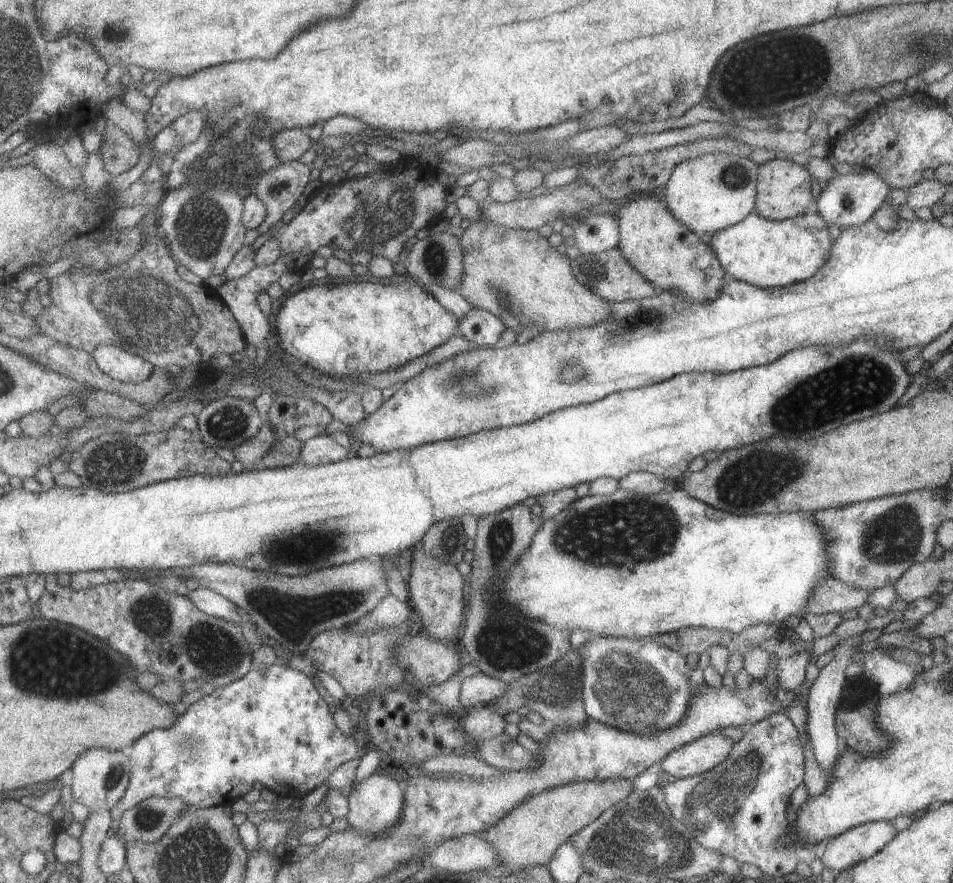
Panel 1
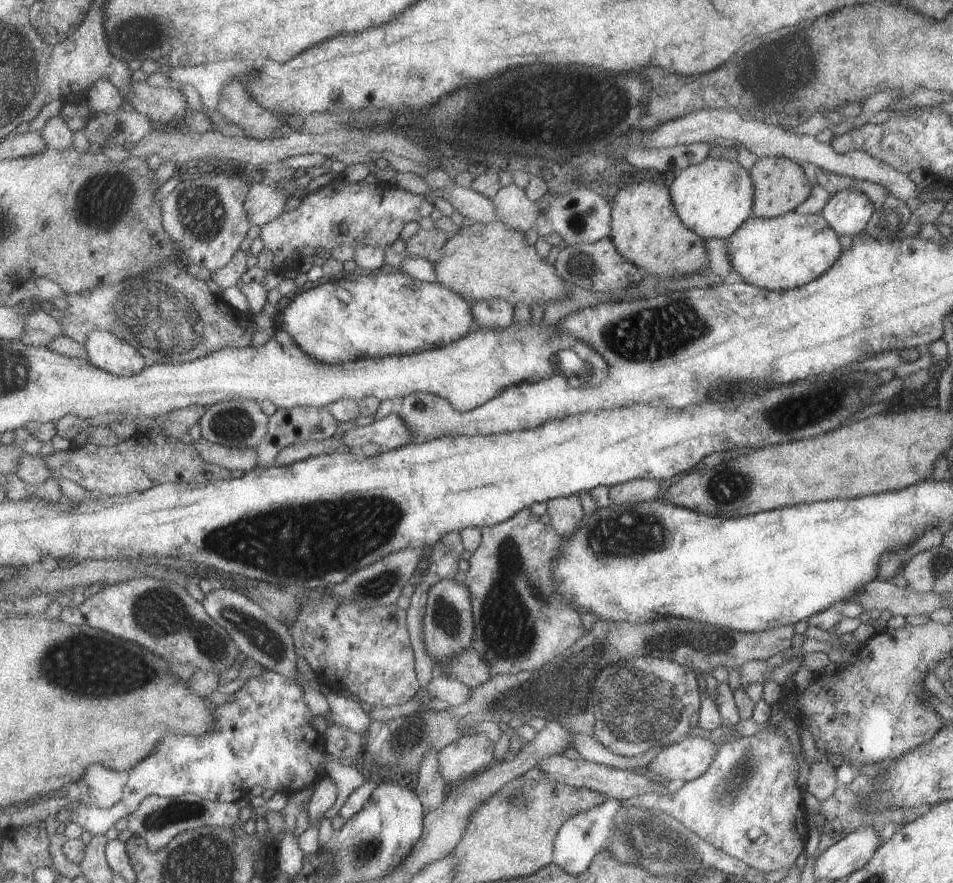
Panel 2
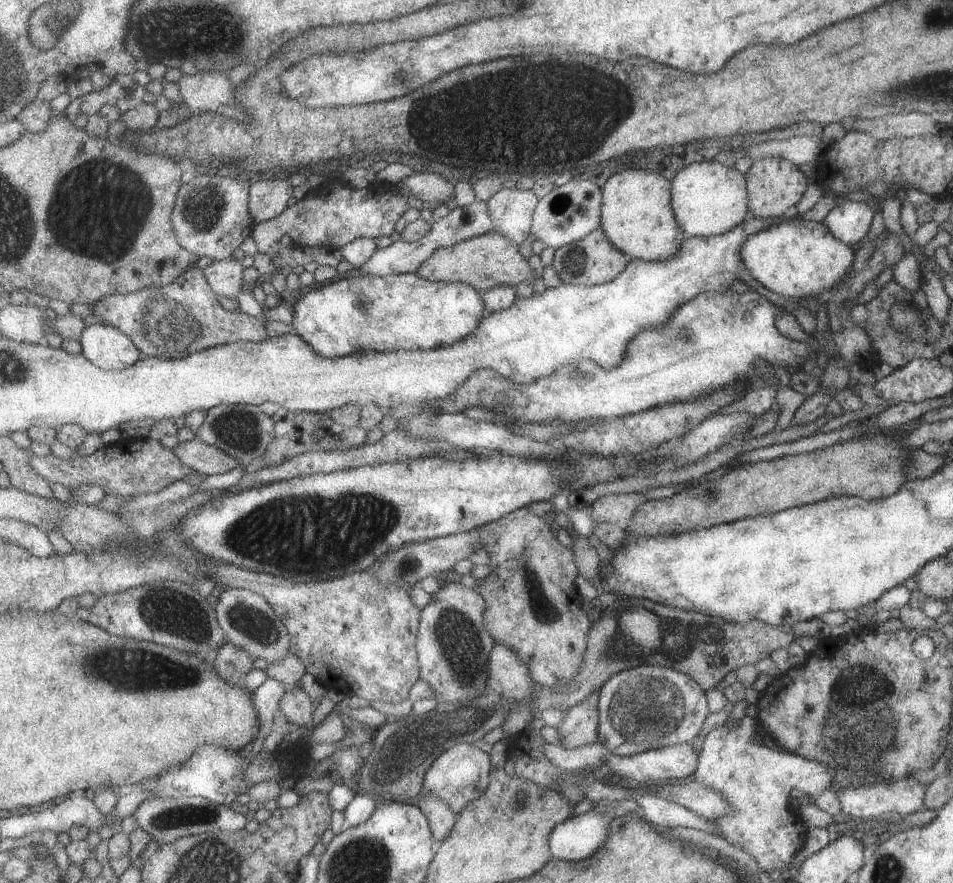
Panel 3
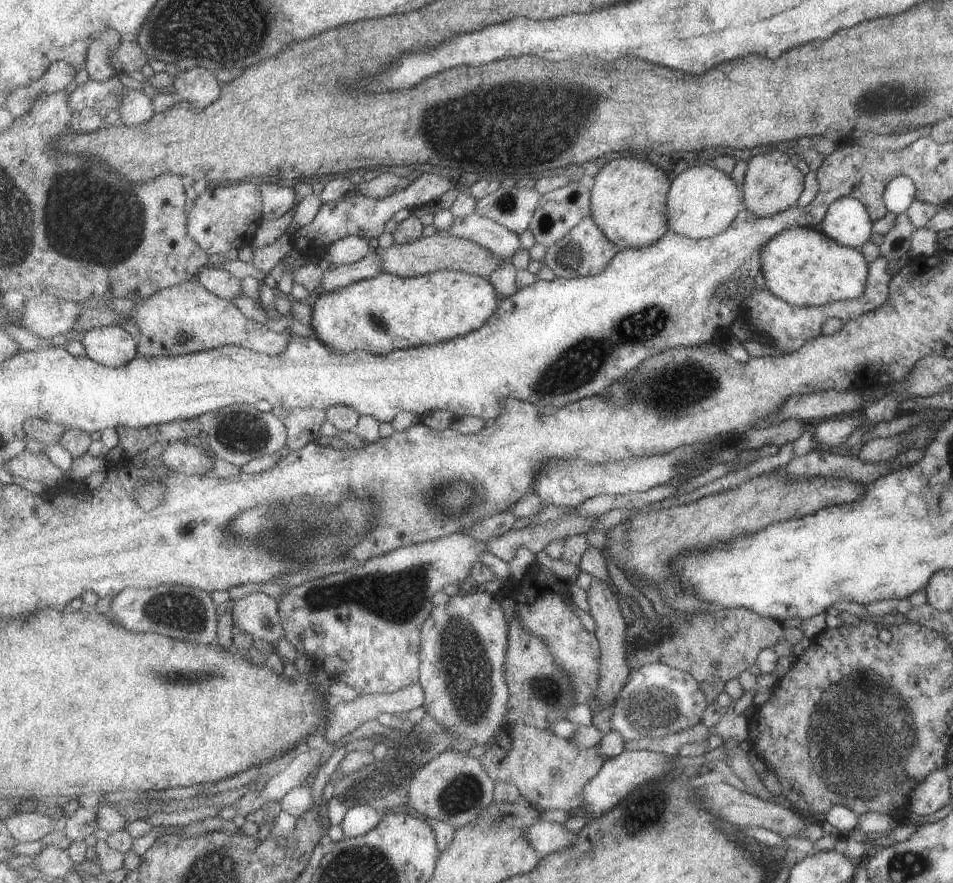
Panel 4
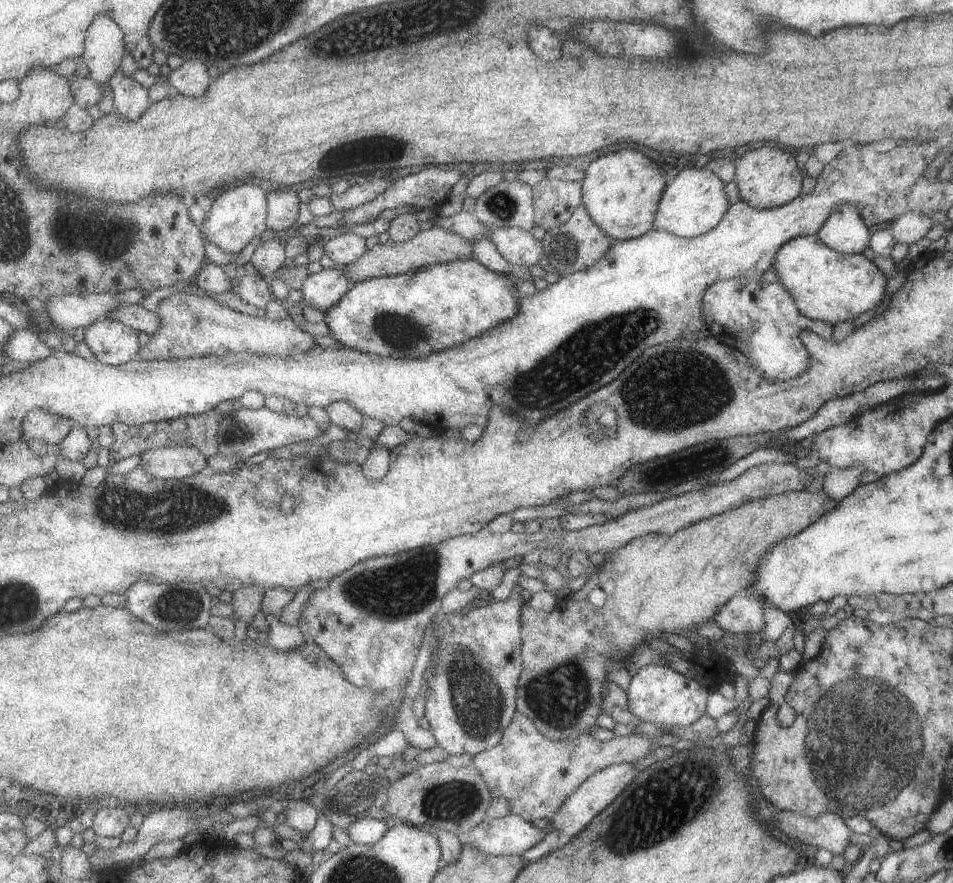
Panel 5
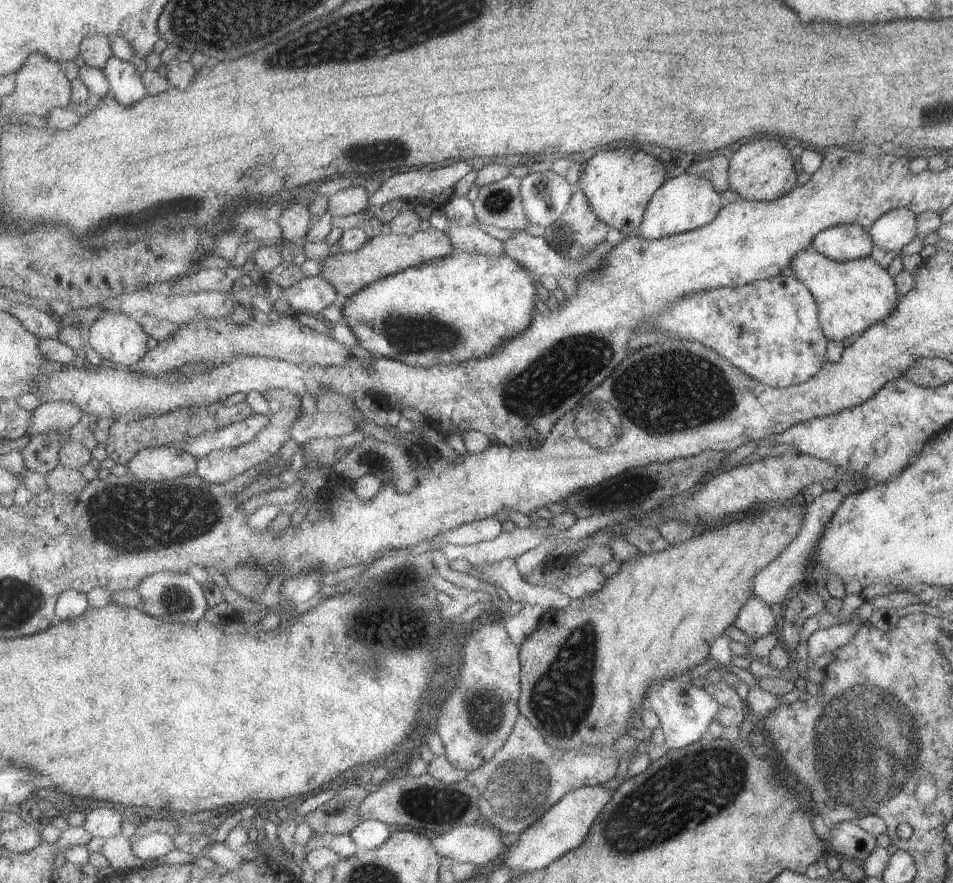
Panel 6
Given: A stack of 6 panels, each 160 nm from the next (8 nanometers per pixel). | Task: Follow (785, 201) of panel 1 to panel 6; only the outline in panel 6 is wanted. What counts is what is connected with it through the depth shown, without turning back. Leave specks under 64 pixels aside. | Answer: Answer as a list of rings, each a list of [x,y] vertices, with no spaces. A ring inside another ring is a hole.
[[[755,140],[737,148],[728,160],[728,186],[741,199],[751,201],[776,200],[791,192],[797,185],[796,174],[793,168],[795,159],[788,152],[785,144],[775,140]]]

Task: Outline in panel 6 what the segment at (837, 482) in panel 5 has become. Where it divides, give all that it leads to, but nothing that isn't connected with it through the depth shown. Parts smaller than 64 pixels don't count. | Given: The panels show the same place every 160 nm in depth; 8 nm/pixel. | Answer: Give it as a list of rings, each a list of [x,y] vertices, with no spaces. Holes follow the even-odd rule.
[[[825,490],[820,496],[814,498],[809,505],[805,505],[806,514],[801,520],[797,536],[779,552],[777,558],[773,558],[773,561],[769,562],[762,570],[759,570],[756,578],[753,578],[751,594],[757,596],[757,600],[761,600],[767,606],[781,605],[781,602],[790,595],[790,592],[800,587],[801,583],[810,576],[809,570],[815,564],[809,562],[809,556],[815,550],[815,544],[817,544],[821,532],[824,532],[825,524],[831,520],[835,510],[839,508],[843,500],[844,497],[837,490]]]

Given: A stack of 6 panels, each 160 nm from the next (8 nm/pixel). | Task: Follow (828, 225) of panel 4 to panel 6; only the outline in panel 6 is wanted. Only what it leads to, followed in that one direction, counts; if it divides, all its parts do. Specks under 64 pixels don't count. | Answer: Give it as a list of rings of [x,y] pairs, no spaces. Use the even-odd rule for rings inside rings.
[[[839,224],[819,232],[812,241],[812,248],[835,262],[849,262],[870,256],[873,244],[865,229],[857,224]]]

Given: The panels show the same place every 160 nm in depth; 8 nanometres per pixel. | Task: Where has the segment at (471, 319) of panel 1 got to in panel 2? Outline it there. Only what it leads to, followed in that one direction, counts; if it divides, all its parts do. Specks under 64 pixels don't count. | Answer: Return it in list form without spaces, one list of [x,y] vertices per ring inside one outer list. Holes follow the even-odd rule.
[[[505,299],[479,301],[472,305],[475,328],[488,331],[502,331],[513,326],[515,308]]]

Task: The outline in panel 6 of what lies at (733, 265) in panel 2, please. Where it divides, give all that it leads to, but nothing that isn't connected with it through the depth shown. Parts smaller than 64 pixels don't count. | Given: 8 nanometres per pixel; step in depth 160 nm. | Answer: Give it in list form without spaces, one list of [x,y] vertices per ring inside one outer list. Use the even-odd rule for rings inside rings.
[[[810,245],[791,258],[789,267],[796,280],[811,292],[819,307],[817,320],[827,341],[839,342],[855,332],[861,334],[873,324],[885,320],[899,302],[893,277],[870,256],[849,262],[835,262],[817,254]]]

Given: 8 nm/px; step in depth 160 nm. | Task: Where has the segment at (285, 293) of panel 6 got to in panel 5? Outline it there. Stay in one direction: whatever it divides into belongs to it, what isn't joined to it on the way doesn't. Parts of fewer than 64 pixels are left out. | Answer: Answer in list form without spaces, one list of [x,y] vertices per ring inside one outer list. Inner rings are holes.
[[[335,267],[312,273],[303,282],[302,304],[312,305],[326,314],[355,286],[355,282],[351,282],[347,276],[343,276],[343,272],[339,272]]]

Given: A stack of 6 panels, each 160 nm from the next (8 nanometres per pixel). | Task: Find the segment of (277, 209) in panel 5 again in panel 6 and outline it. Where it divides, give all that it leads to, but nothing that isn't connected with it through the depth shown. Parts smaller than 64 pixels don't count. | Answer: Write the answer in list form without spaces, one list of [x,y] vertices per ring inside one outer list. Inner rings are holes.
[[[295,202],[288,206],[278,219],[279,225],[283,228],[284,239],[293,243],[303,242],[314,223],[312,215],[305,204]]]

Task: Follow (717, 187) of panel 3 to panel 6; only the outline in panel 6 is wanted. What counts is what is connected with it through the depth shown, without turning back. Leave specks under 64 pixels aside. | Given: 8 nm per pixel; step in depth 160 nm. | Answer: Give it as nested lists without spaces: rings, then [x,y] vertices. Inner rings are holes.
[[[693,173],[681,174],[681,176],[667,178],[656,192],[653,192],[648,201],[648,207],[644,211],[644,219],[641,220],[635,233],[641,238],[655,240],[665,236],[677,235],[683,232],[709,224],[717,212],[722,208],[720,194],[715,192],[711,182],[695,176]]]

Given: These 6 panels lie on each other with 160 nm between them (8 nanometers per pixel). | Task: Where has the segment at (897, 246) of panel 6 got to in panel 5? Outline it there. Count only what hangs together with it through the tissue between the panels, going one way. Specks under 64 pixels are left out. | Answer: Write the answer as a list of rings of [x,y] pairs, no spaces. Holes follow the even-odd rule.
[[[913,211],[903,212],[888,223],[889,228],[886,231],[891,234],[891,238],[894,238],[897,244],[908,245],[923,238],[934,226],[930,216]]]

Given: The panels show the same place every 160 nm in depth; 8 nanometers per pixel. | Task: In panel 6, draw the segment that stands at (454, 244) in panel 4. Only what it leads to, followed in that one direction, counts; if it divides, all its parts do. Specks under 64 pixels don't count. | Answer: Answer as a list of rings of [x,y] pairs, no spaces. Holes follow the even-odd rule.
[[[426,227],[417,235],[395,235],[383,234],[371,238],[363,248],[357,252],[342,252],[334,256],[329,256],[321,261],[321,276],[329,280],[337,292],[340,293],[342,301],[351,298],[353,294],[361,292],[365,286],[374,284],[377,280],[395,276],[412,267],[422,266],[437,258],[451,256],[456,248],[453,246],[447,229],[444,231],[435,230],[435,228]]]

